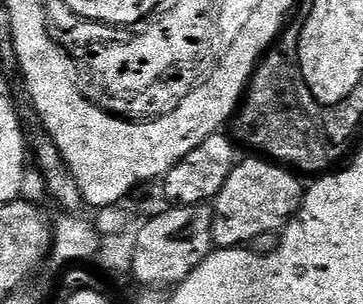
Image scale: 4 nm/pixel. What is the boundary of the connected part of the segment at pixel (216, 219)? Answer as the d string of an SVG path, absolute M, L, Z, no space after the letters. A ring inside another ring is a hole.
M261 157L249 158L253 159L245 159L242 163L240 160L230 170L223 189L213 201L212 237L221 249L249 245L245 243L268 231L280 232L301 205L303 183L301 187L297 180L300 178L292 170Z

